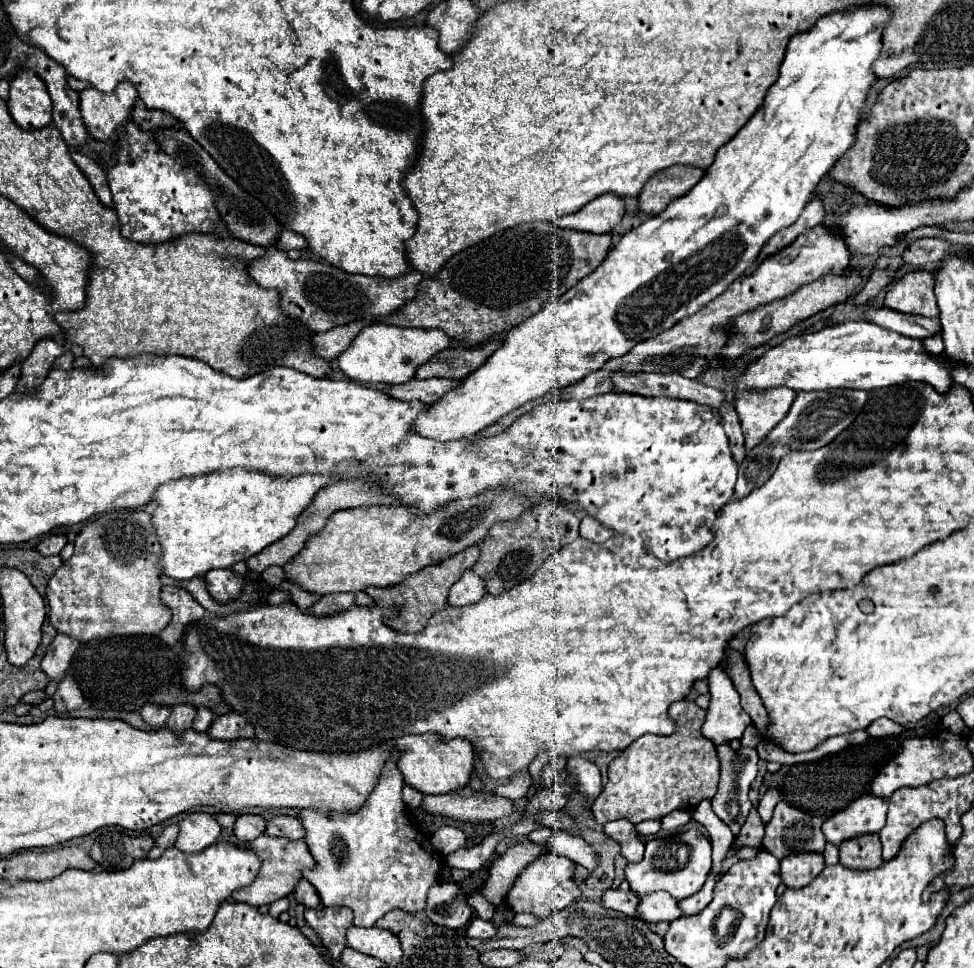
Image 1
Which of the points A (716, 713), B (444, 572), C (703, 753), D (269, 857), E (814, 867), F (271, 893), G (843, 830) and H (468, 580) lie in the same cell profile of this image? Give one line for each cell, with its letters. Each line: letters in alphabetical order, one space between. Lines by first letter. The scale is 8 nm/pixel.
A
B
C
D F
E
G
H

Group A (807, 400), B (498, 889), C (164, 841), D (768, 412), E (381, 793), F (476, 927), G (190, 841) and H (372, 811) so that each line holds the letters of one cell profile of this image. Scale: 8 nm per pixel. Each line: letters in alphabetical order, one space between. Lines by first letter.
A
B
C
D
E H
F
G

